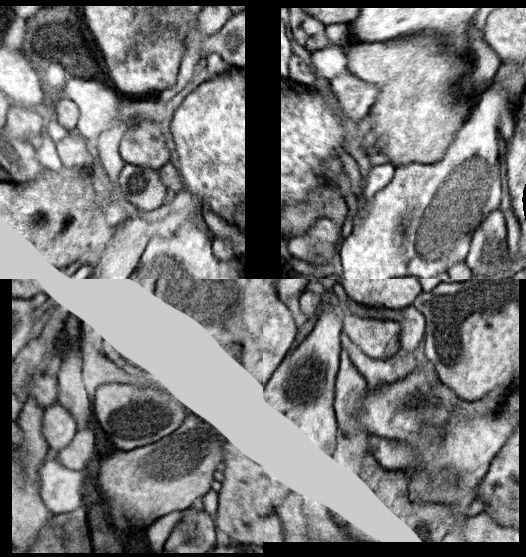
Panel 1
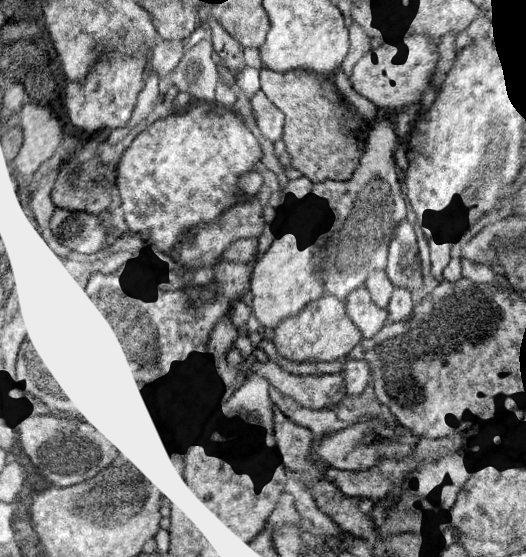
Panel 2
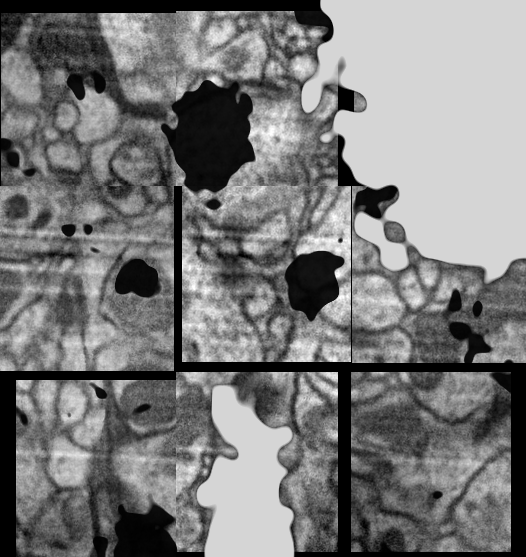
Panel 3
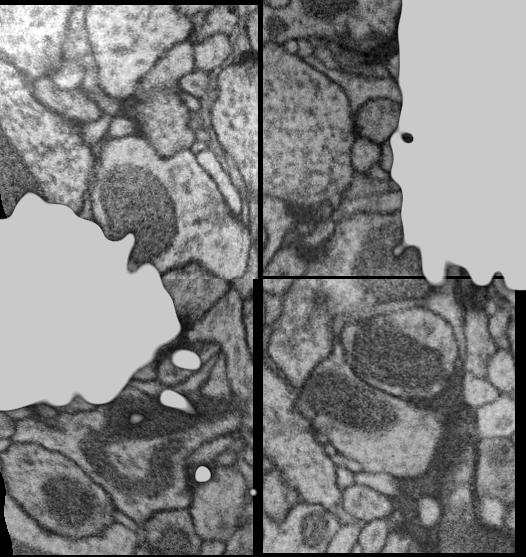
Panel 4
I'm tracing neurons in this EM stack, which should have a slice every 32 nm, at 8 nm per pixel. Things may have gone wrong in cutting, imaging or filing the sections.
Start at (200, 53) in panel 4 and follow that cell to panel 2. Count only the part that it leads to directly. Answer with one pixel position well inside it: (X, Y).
(248, 82)

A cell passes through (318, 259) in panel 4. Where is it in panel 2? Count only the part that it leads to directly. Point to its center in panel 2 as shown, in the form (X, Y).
(128, 323)

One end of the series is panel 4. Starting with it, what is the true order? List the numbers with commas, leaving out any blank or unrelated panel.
4, 3, 1, 2

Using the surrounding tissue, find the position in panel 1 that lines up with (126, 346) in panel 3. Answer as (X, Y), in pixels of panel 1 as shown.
(127, 384)

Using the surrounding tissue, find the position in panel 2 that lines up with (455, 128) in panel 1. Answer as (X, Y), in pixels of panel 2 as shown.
(354, 155)

